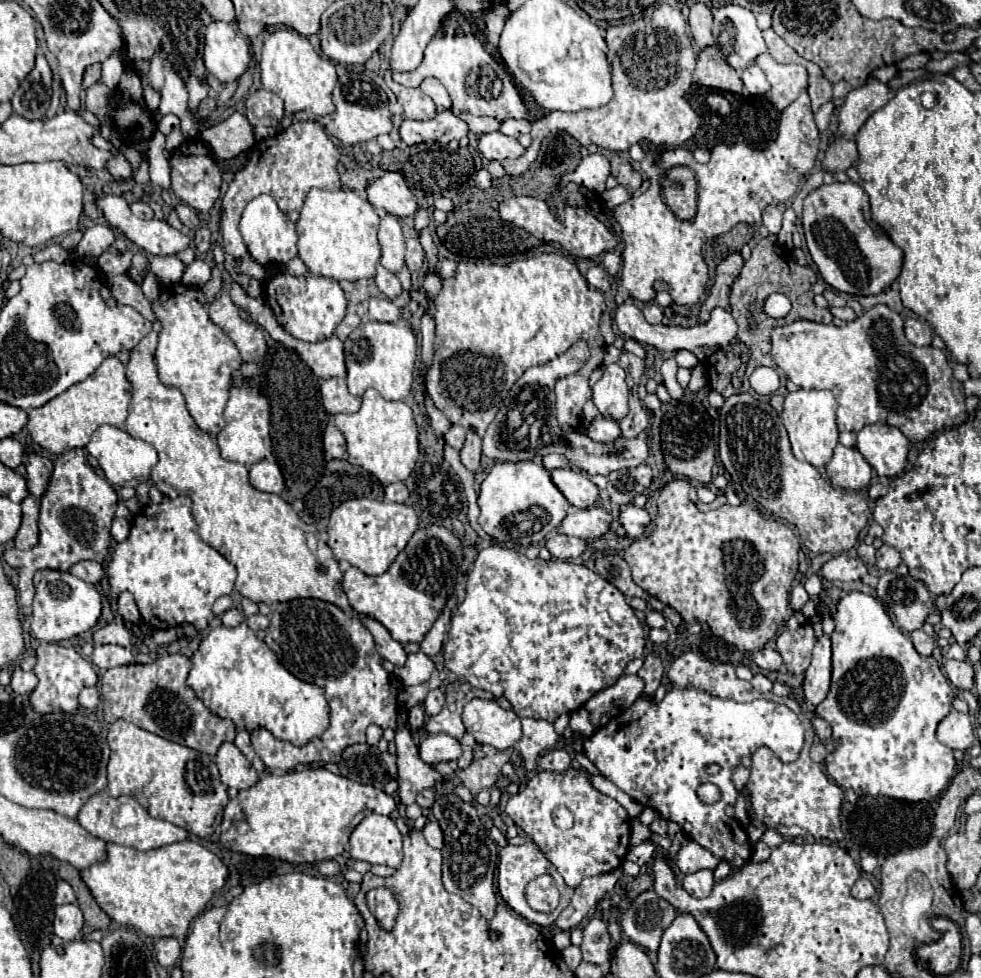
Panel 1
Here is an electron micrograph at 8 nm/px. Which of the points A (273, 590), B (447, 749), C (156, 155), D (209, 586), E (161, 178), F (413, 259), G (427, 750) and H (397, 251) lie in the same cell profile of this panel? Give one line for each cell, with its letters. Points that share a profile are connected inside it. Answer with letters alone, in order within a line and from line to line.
A
B G
C E
D
F
H

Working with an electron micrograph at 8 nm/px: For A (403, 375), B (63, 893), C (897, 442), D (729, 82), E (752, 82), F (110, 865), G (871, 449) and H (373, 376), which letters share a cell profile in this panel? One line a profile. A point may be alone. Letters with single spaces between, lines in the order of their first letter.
A H
B
C G
D
E
F

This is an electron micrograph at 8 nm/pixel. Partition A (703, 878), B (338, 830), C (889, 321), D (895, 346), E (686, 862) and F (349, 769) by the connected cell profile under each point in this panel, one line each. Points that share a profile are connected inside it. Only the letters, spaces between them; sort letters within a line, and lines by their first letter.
A
B
C D
E
F

